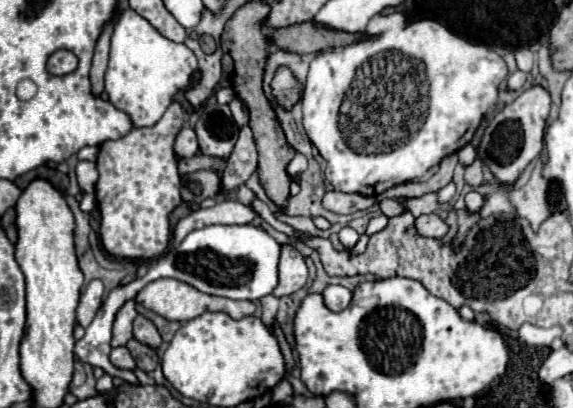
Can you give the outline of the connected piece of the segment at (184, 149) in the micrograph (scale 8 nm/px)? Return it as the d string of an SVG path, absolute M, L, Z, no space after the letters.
M184 126L178 136L176 136L176 144L174 144L176 156L178 158L192 158L198 154L198 140L196 140L196 132L188 126Z

